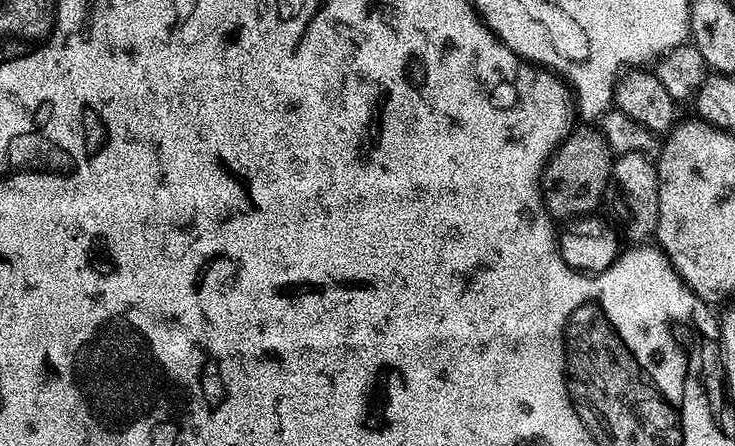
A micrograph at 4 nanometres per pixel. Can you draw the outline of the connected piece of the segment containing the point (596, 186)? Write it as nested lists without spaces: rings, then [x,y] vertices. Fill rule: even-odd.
[[[573,127],[544,168],[544,205],[553,218],[575,218],[595,213],[599,209],[596,207],[599,206],[600,199],[604,200],[609,191],[614,153],[599,127],[584,127],[588,128]]]

